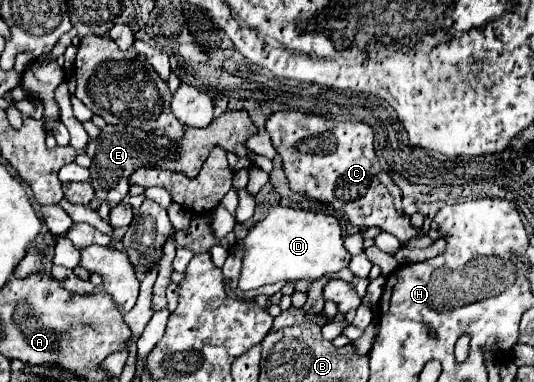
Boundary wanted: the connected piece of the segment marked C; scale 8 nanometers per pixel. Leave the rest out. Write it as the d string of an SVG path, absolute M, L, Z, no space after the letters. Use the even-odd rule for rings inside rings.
M278 111L266 119L266 131L282 157L282 167L292 191L344 213L358 229L380 227L402 243L422 235L420 229L412 227L410 216L396 211L390 191L378 179L382 167L374 153L374 131L370 125L362 121L334 121L302 111Z

